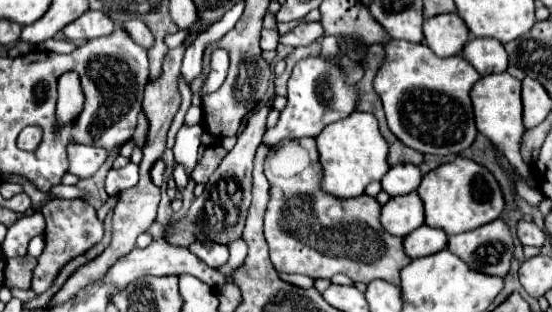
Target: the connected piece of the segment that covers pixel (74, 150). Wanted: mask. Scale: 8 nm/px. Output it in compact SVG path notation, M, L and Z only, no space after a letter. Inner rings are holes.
M71 141L67 147L67 159L69 159L69 173L77 175L79 179L87 179L105 163L107 153L101 147Z

